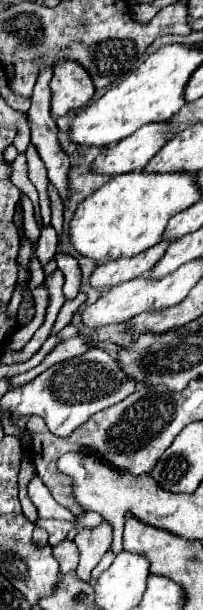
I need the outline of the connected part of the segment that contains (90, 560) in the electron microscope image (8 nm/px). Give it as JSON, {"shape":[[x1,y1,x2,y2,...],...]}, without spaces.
{"shape":[[103,522,93,530,79,532,75,544,79,548,79,564,75,574,79,580,91,582,91,570,99,564,99,560,111,546,111,524]]}

